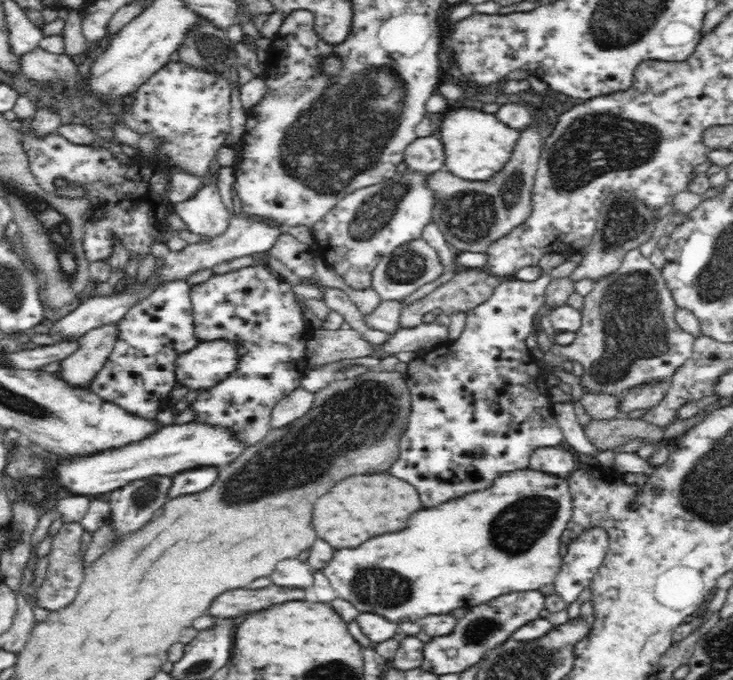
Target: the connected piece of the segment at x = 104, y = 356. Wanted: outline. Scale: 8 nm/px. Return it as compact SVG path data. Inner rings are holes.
M119 322L96 326L82 335L72 354L62 361L62 379L73 387L87 387L110 358L120 339Z

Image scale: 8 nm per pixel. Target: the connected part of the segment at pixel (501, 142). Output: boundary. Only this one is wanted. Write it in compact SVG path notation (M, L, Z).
M452 110L447 113L442 121L442 130L438 133L446 145L444 169L464 180L488 182L511 161L521 133L502 126L492 118L492 114L478 114L474 110Z

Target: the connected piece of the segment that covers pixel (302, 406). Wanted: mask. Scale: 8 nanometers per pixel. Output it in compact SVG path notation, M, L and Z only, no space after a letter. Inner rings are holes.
M300 387L283 396L272 409L272 428L286 426L306 414L312 408L313 396L314 393Z

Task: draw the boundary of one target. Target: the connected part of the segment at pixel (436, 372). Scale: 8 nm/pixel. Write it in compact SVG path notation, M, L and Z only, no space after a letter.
M551 269L542 271L538 279L531 282L519 281L517 278L512 280L502 279L492 293L492 296L486 302L483 302L481 306L468 312L466 326L456 340L437 346L433 350L428 350L420 358L407 362L408 368L406 368L406 374L404 376L407 388L411 394L410 420L408 422L408 430L404 432L399 445L401 448L400 460L394 464L392 474L398 476L398 478L402 478L402 480L406 480L406 482L410 482L412 486L416 486L420 490L420 496L422 496L424 506L436 508L436 506L440 506L444 502L452 502L452 500L458 500L462 496L488 490L499 478L510 473L515 473L518 470L528 469L531 457L538 450L557 448L566 444L564 433L553 411L553 403L550 399L551 387L547 384L548 372L540 367L539 359L534 357L531 349L526 346L526 339L530 334L534 333L534 316L536 316L536 313L541 307L545 306L546 290L552 278L554 276L552 276Z

